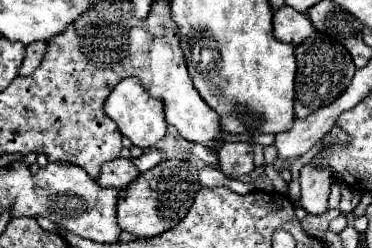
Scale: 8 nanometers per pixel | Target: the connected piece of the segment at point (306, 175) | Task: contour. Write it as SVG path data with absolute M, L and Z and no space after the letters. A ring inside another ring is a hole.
M304 165L300 169L300 205L314 215L326 213L326 201L332 187L332 171L326 165Z

